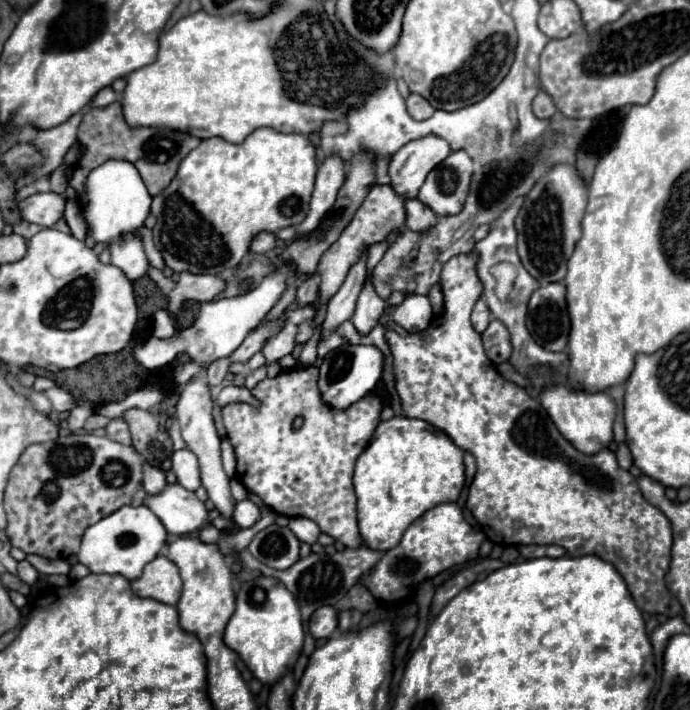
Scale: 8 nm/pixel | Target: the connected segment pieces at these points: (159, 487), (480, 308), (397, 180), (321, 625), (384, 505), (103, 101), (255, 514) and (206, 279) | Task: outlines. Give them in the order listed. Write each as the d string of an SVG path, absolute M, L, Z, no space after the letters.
M145 463L143 467L143 487L149 495L159 495L167 487L167 479L163 471L157 471L155 467L149 467Z
M479 299L479 301L477 301L477 305L475 305L475 309L473 309L471 323L473 323L473 327L475 327L475 331L477 331L477 333L483 333L483 331L487 329L489 321L491 321L489 307L487 307L487 303L485 303L483 299Z
M427 135L403 145L389 165L391 187L397 195L417 195L427 173L451 153L451 145L439 135Z
M319 607L311 619L309 619L309 633L315 637L315 639L327 639L335 633L337 629L337 611L335 607Z
M409 417L381 421L369 447L359 455L353 473L357 521L365 547L389 551L405 529L439 503L457 501L465 485L463 451L437 427Z
M105 87L105 89L101 89L101 91L93 97L91 107L95 107L95 109L99 109L99 107L107 107L107 105L111 105L115 99L117 99L115 91L113 91L111 87Z
M249 499L239 501L239 503L235 505L235 511L233 511L233 521L235 521L241 529L247 529L247 527L255 525L259 517L261 517L259 507L257 507L255 503L251 503Z
M183 271L179 275L175 291L167 297L168 313L171 317L178 317L182 311L183 299L211 301L219 291L223 291L223 281L215 275L193 275L189 271Z

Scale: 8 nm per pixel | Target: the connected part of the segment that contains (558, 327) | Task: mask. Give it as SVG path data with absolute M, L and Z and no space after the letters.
M549 283L539 287L529 301L527 329L547 351L563 351L569 337L569 315L565 307L565 285Z

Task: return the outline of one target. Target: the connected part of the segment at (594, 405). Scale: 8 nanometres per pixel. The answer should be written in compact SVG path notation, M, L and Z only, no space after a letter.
M557 385L551 389L545 389L541 393L541 405L561 431L565 439L573 443L581 453L595 455L601 449L609 447L613 441L613 421L617 415L617 405L613 397L605 391L601 393L587 393L587 391L573 391L567 385Z

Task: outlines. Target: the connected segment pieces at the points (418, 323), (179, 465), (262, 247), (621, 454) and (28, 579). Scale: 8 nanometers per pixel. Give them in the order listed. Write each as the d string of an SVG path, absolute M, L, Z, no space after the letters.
M411 295L393 311L393 321L403 329L407 329L409 333L427 329L431 319L433 319L433 307L425 295Z
M189 449L175 451L171 457L173 463L173 473L177 475L179 485L183 485L187 491L197 491L201 487L201 471L199 471L199 461Z
M261 233L253 239L251 247L249 247L249 253L251 255L265 255L269 253L271 249L275 247L275 235L269 235L269 233Z
M619 443L619 445L617 445L617 449L615 449L615 455L617 455L617 461L619 461L619 465L621 465L623 469L629 469L629 467L633 465L631 451L629 451L629 447L627 447L625 443Z
M21 561L17 571L19 571L19 579L21 579L21 581L25 581L27 585L33 585L33 583L37 581L37 577L39 577L37 569L35 569L31 563L27 563L27 561Z

